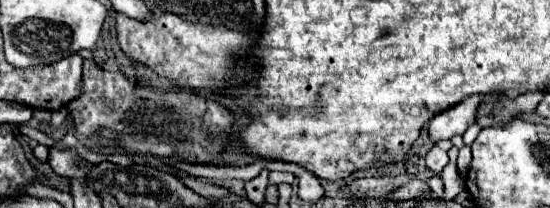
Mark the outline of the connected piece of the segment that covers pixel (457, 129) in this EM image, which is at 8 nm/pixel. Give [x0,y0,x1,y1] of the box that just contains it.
[428,95,480,143]

